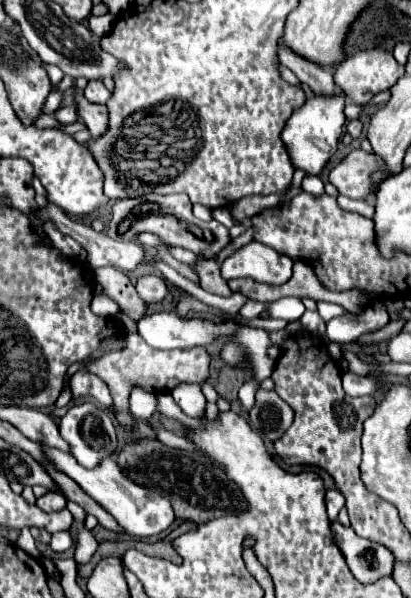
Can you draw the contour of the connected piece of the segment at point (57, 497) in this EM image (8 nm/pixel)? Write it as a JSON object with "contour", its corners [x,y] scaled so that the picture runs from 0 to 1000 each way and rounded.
{"contour":[[[114,823],[109,829],[90,833],[90,839],[85,839],[85,843],[90,843],[100,853],[109,853],[109,856],[134,856],[134,853],[148,853],[148,849],[158,849],[163,836],[158,836],[148,826]]]}

